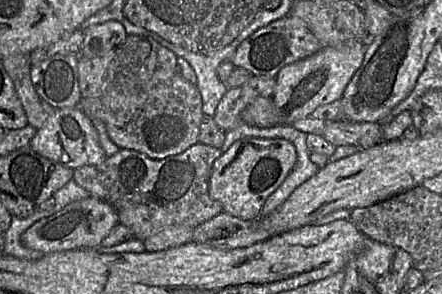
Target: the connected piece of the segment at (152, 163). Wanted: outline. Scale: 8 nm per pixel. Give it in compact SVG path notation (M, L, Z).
M199 142L190 146L184 152L169 156L165 159L152 159L149 158L147 155L137 152L135 150L120 149L114 155L106 157L106 159L100 164L82 166L75 169L72 179L76 182L77 185L88 191L91 197L97 198L103 202L110 204L117 213L119 224L128 227L132 231L134 238L144 241L148 237L158 233L159 231L169 226L185 225L190 227L197 227L200 224L214 218L215 216L223 212L221 204L218 201L213 200L208 192L208 181L213 163L221 154L222 151L220 150L220 148L216 148Z

